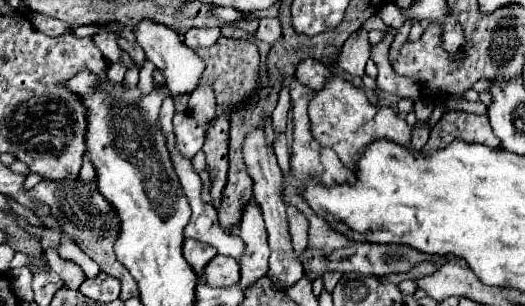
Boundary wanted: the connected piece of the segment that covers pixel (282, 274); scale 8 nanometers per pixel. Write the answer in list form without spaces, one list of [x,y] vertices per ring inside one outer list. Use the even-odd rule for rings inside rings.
[[[253,130],[247,138],[245,138],[245,162],[249,168],[249,174],[253,176],[253,196],[257,200],[257,204],[261,206],[263,218],[265,218],[265,226],[267,226],[267,234],[269,234],[269,248],[271,248],[271,260],[269,260],[269,272],[271,278],[279,280],[285,286],[295,284],[301,276],[303,276],[303,266],[297,260],[293,248],[291,248],[291,238],[289,238],[289,224],[285,218],[285,202],[283,202],[283,176],[281,176],[281,168],[277,166],[275,154],[267,148],[265,142],[265,132],[263,130]]]

